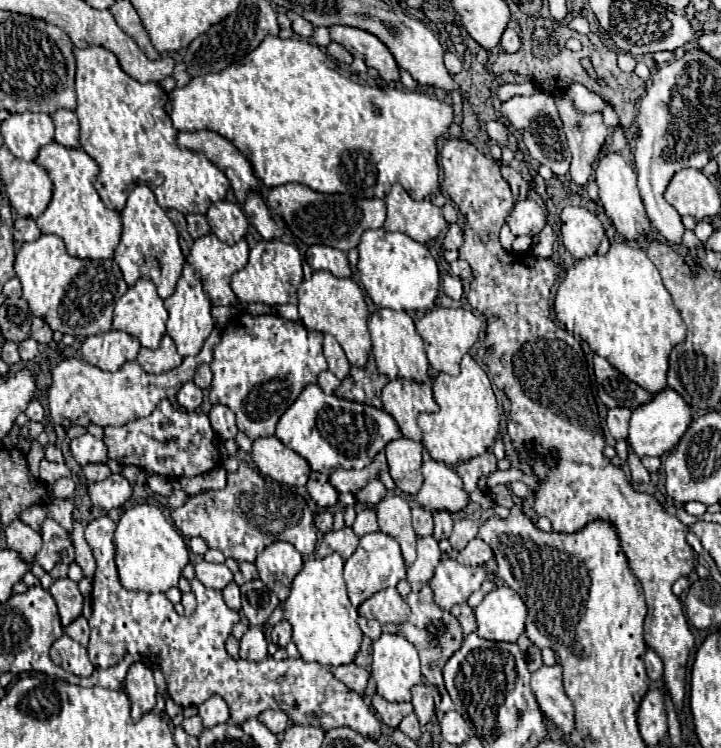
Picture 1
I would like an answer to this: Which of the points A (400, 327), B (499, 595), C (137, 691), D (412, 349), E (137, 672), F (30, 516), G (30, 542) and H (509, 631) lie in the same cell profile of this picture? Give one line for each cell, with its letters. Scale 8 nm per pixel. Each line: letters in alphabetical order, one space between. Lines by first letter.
A D
B H
C E
F
G

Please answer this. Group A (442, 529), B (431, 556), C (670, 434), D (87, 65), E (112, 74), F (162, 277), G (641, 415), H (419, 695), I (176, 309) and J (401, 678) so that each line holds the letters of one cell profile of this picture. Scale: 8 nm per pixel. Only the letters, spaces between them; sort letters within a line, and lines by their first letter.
A
B
C G
D E
F
H
I
J

